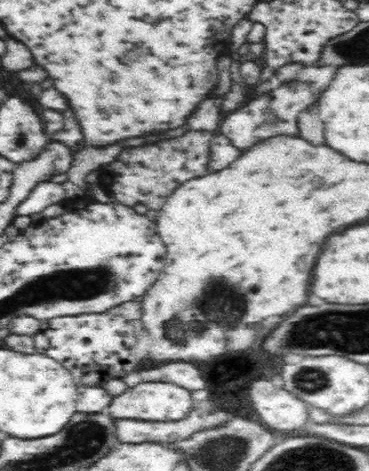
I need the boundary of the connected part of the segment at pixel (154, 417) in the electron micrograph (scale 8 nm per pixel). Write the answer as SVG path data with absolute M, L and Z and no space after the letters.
M147 382L126 389L123 395L117 396L109 406L108 414L112 418L132 419L148 422L175 423L189 417L194 409L192 391L186 390L174 383Z

